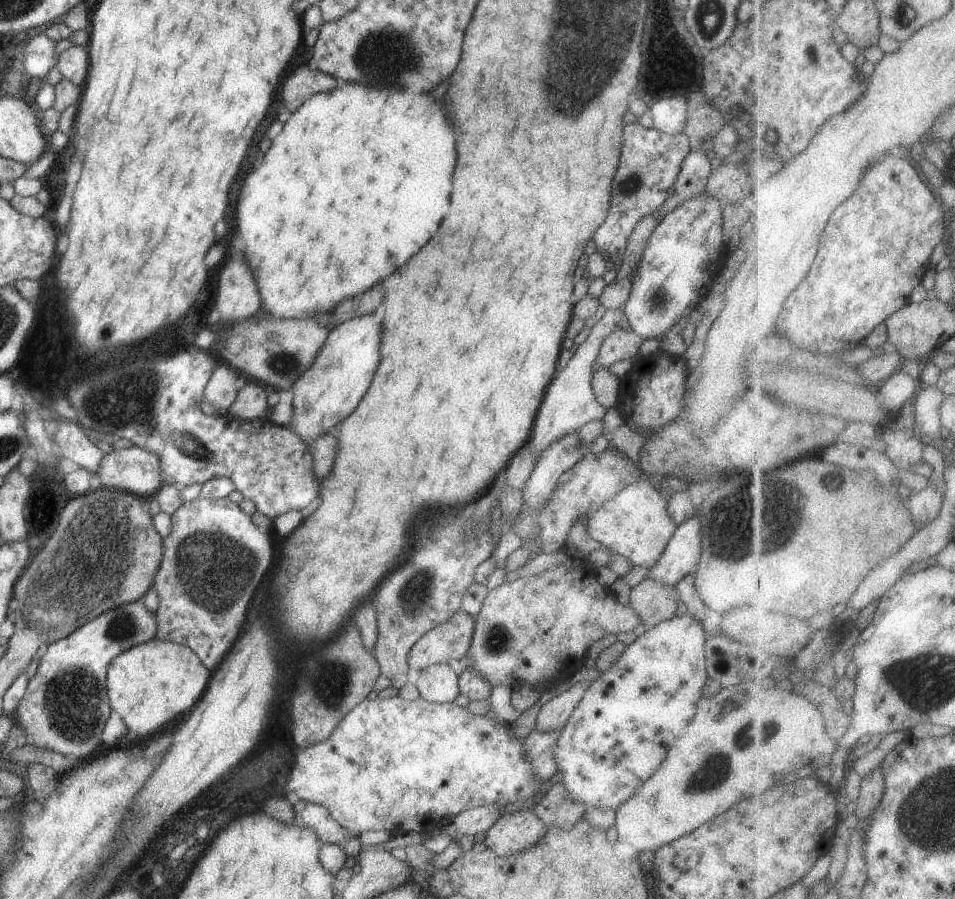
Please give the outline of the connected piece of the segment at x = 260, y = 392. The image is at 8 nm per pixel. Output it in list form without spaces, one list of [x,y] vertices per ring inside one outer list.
[[[245,383],[230,404],[227,415],[230,417],[250,422],[265,419],[268,412],[267,396],[270,389],[260,383]]]

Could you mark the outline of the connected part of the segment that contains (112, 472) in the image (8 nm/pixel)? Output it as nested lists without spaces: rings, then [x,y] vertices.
[[[136,446],[113,450],[105,454],[102,466],[96,470],[96,476],[102,482],[103,488],[128,492],[128,494],[134,494],[134,496],[147,501],[154,498],[155,494],[158,494],[158,490],[164,486],[162,475],[160,458],[156,454],[152,454],[152,452],[147,452]]]

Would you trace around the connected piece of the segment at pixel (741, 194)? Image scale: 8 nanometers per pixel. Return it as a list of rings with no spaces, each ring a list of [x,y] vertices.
[[[724,162],[724,166],[714,168],[708,178],[705,193],[716,200],[726,198],[728,202],[740,202],[750,192],[748,174],[742,164]]]

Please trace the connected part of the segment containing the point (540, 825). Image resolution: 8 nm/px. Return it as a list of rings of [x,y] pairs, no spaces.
[[[532,808],[510,809],[486,832],[484,844],[500,857],[524,852],[538,844],[548,832],[548,826],[534,814]]]

